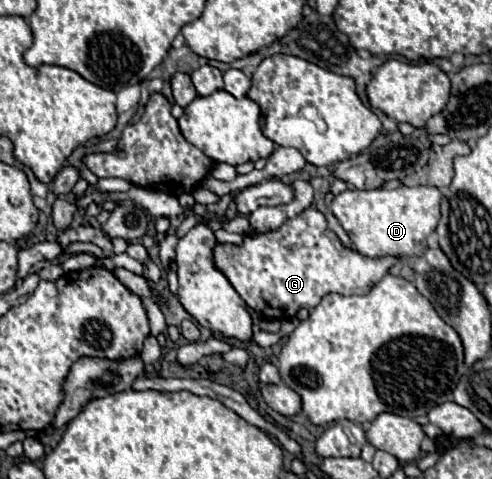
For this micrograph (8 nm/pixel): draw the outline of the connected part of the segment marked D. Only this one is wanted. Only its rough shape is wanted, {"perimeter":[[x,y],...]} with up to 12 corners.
{"perimeter":[[436,187],[348,189],[334,215],[366,257],[416,257]]}

